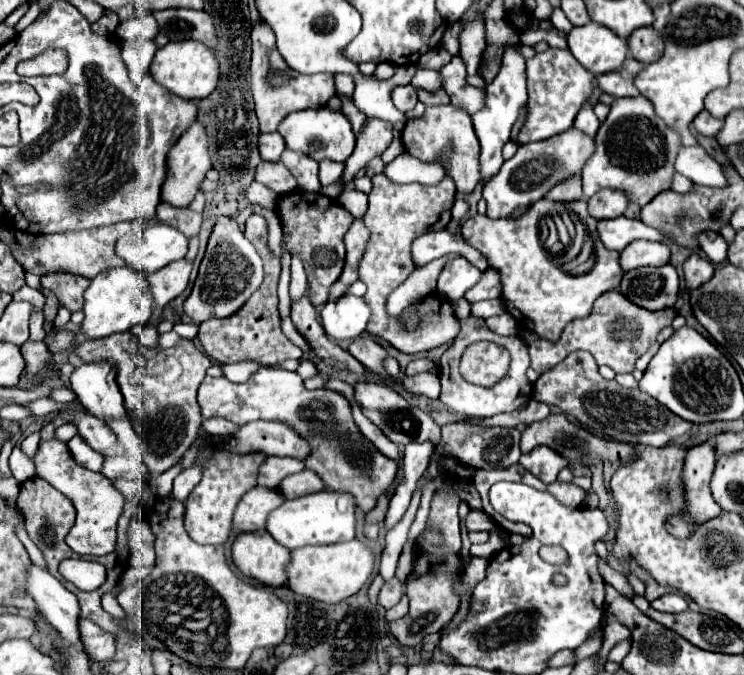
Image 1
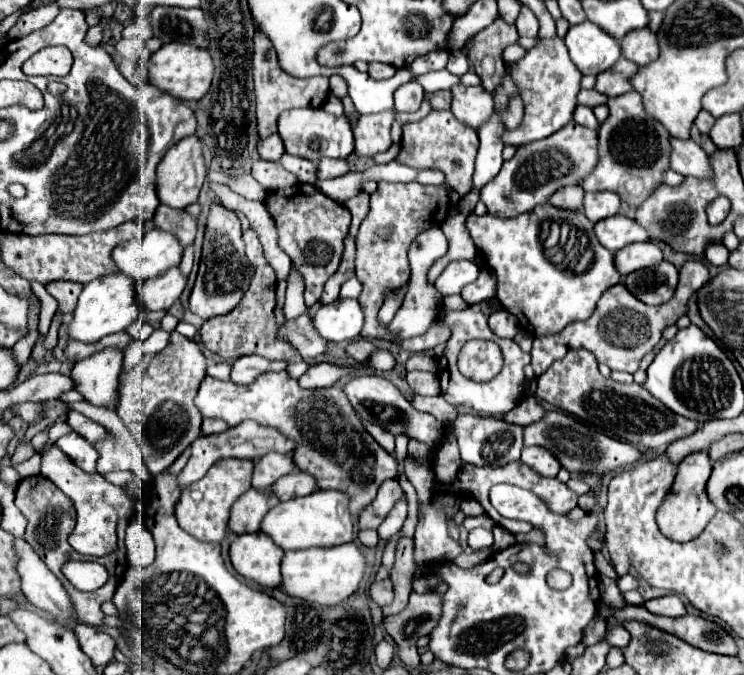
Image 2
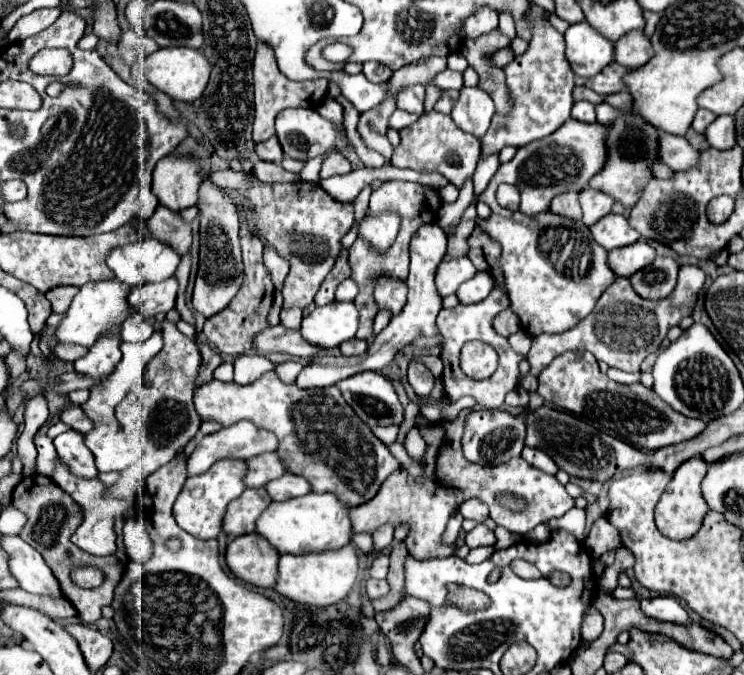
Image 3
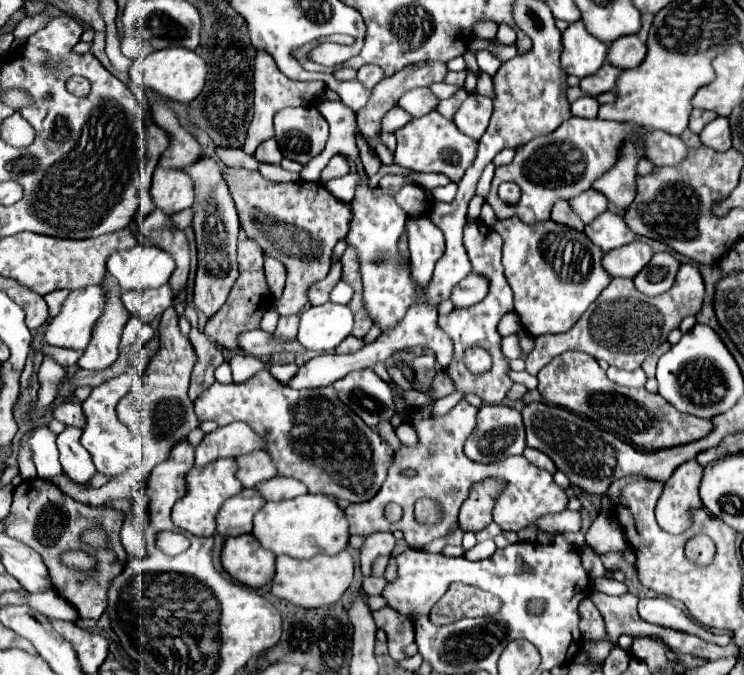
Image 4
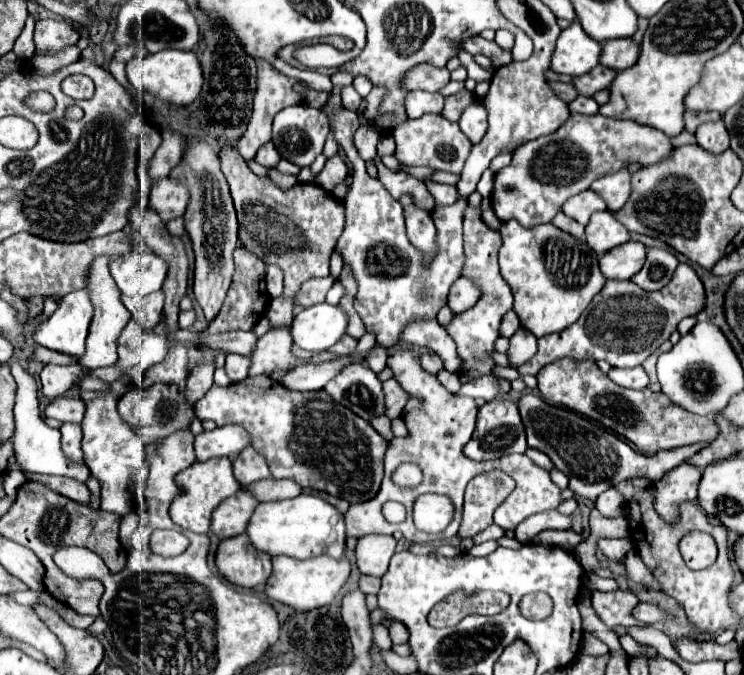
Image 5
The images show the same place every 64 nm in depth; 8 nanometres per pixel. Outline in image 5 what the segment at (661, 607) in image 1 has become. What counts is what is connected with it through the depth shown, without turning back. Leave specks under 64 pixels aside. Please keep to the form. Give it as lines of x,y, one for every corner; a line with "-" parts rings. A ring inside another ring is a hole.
640,602
640,604
632,610
632,616
636,616
636,620
642,620
642,624
652,624
652,622
668,620
668,618
670,618
666,612
662,612
662,610
656,608
656,606
650,606
650,604
646,604
646,602

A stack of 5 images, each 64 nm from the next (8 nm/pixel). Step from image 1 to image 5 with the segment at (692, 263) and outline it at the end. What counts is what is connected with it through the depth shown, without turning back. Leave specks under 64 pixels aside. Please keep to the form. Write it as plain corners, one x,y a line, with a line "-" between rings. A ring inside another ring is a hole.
680,264
660,292
644,292
632,280
608,280
602,292
588,304
582,316
564,332
554,332
538,338
538,352
526,364
518,367
520,376
538,374
540,368
562,358
580,360
606,360
614,368
640,366
662,342
670,338
678,322
686,316
696,316
704,308
704,286
690,264

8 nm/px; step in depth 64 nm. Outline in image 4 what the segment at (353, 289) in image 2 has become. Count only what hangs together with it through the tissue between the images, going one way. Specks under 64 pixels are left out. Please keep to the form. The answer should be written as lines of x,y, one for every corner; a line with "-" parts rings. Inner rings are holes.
338,282
334,286
334,290
330,292
330,302
336,302
336,304
346,304
348,298
352,298
352,288
344,282

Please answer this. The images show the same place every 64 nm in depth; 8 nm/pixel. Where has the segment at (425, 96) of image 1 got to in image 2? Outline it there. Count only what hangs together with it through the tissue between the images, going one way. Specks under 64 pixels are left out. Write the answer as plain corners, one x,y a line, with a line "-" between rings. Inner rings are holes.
440,90
434,94
428,94
428,98
430,98
434,110
448,110
452,104
452,92
450,90

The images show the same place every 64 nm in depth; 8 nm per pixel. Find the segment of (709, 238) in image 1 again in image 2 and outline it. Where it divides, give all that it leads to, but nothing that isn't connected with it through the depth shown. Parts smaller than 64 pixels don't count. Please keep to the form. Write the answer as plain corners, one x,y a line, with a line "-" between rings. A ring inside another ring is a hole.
712,244
706,248
706,260
714,266
726,266
728,264
728,250
724,244

